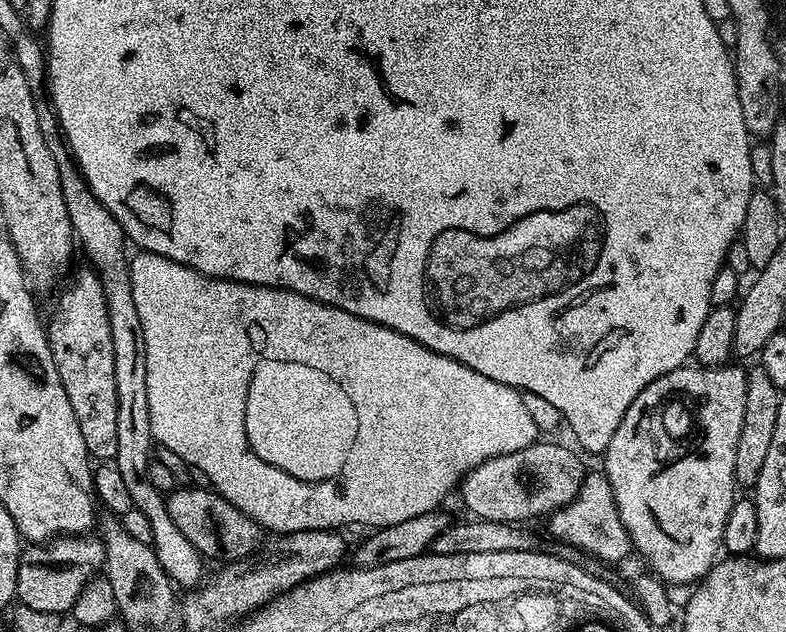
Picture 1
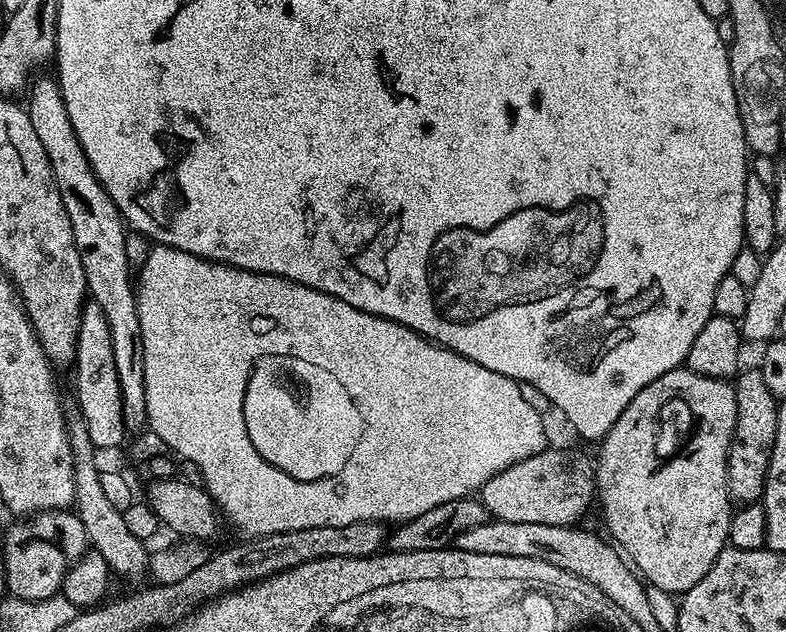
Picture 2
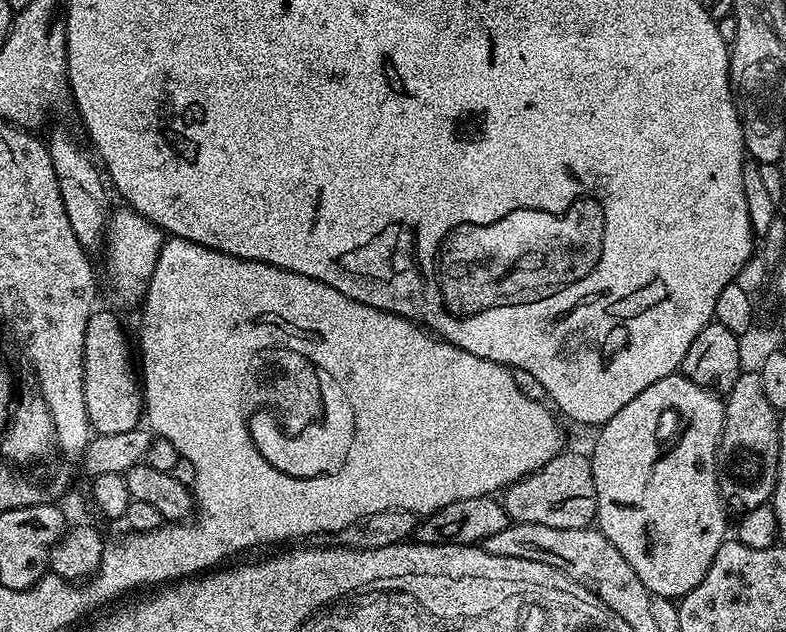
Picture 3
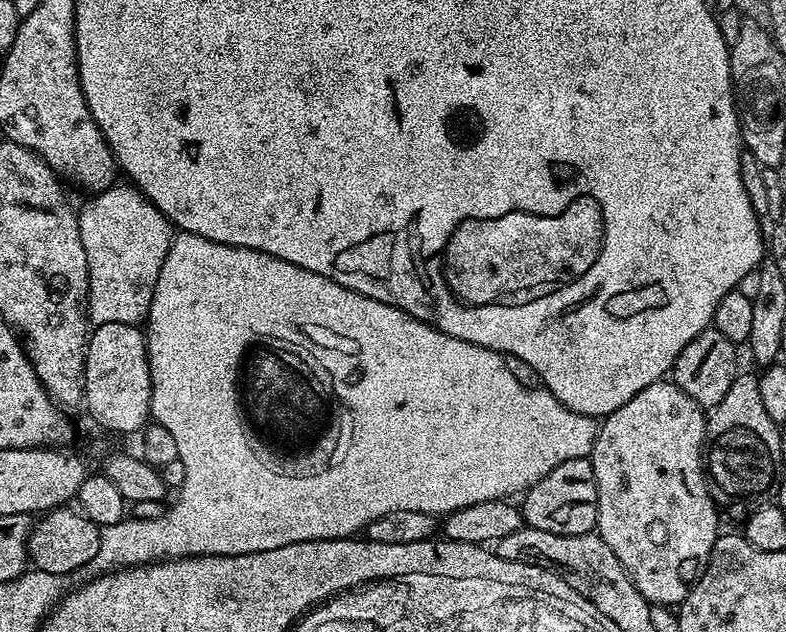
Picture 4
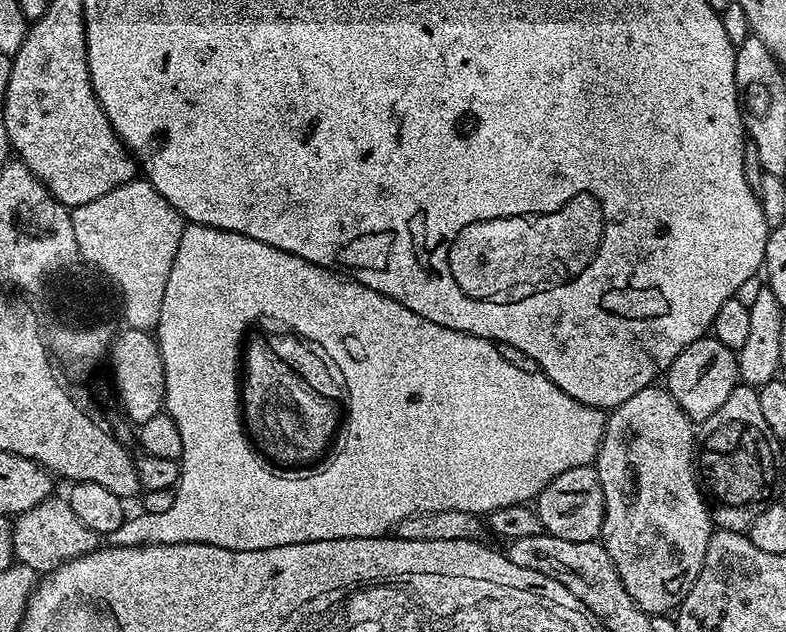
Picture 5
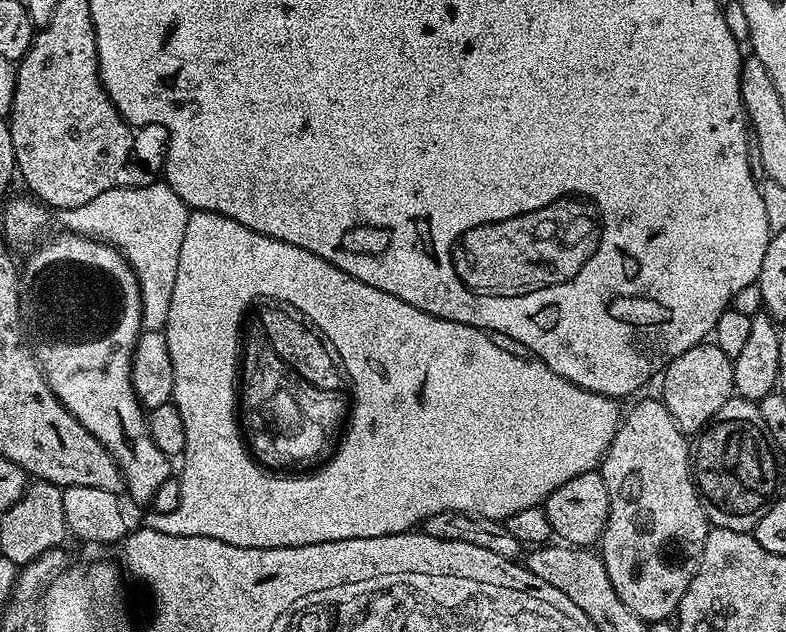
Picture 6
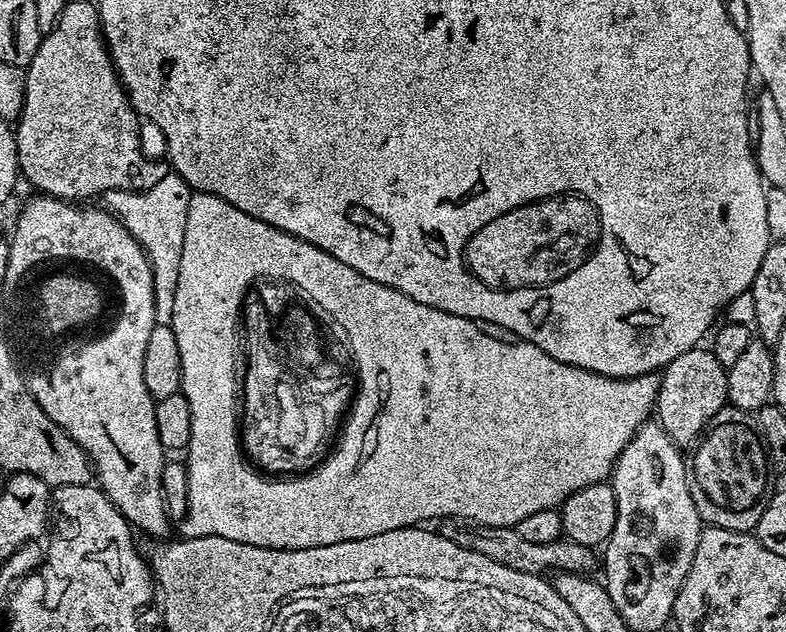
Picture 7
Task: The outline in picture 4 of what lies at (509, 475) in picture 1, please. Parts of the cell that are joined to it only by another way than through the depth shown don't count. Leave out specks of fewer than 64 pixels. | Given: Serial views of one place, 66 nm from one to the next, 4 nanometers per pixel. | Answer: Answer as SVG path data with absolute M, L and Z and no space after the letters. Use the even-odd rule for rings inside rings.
M587 456L570 458L562 466L554 466L546 478L523 493L522 511L527 527L550 530L550 534L586 534L596 527L598 486L594 466Z

